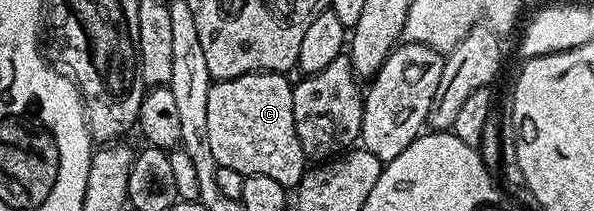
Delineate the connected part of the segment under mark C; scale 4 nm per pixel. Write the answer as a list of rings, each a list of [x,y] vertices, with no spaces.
[[[250,72],[232,80],[217,80],[209,90],[209,146],[220,168],[237,170],[237,174],[252,176],[265,174],[281,182],[285,189],[294,189],[309,167],[301,150],[297,130],[293,126],[293,84],[282,72]]]

